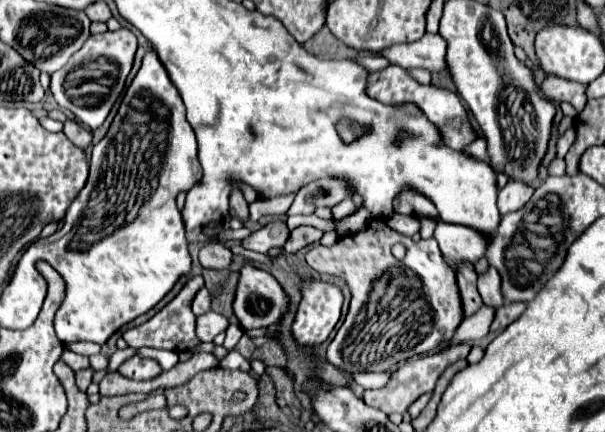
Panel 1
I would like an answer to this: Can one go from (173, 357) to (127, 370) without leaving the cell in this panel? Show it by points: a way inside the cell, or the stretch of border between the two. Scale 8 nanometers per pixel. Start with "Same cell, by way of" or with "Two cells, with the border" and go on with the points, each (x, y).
Two cells, with the border (136, 356), (141, 357), (141, 359), (156, 359), (158, 363), (160, 363), (163, 371)

